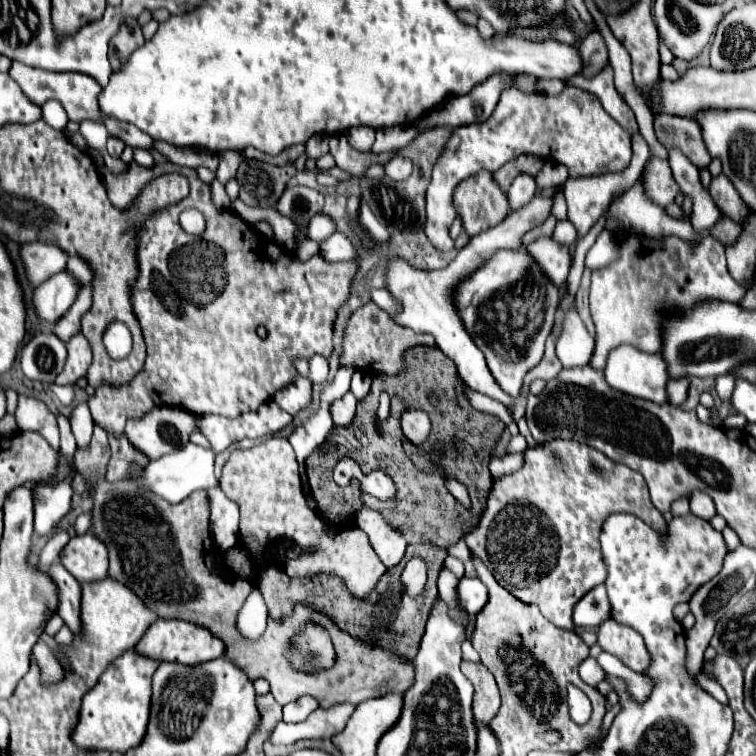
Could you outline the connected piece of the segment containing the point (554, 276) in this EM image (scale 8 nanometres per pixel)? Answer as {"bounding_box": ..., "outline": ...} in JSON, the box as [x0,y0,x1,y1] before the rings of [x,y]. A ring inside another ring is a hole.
{"bounding_box":[526,237,572,285],"outline":[[[538,237],[534,243],[526,247],[526,251],[534,257],[534,261],[546,271],[546,275],[556,283],[564,285],[570,273],[572,255],[570,245],[562,245],[552,237]]]}

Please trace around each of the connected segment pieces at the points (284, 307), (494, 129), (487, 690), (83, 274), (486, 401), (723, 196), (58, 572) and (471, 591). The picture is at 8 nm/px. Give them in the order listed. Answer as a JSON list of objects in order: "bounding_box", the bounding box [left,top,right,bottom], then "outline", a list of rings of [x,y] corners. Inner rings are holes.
[{"bounding_box":[88,163,356,437],"outline":[[[132,163],[128,173],[116,177],[106,167],[100,167],[108,199],[118,209],[128,209],[142,193],[142,187],[166,173],[186,175],[190,181],[190,195],[182,199],[182,203],[174,203],[174,207],[150,215],[138,233],[138,279],[134,281],[130,303],[134,303],[134,315],[138,315],[146,343],[144,369],[122,387],[102,383],[96,389],[96,395],[88,401],[94,423],[116,437],[124,433],[128,419],[142,417],[158,405],[174,405],[194,415],[224,415],[230,419],[258,409],[296,377],[292,365],[296,357],[308,359],[314,353],[328,357],[332,353],[332,323],[336,319],[336,309],[346,303],[348,285],[356,273],[354,263],[326,263],[320,255],[300,263],[276,243],[262,239],[261,246],[259,233],[253,227],[251,230],[248,222],[232,211],[218,211],[212,205],[210,187],[198,179],[194,169],[178,167],[174,163],[146,169]],[[188,207],[194,207],[204,215],[206,231],[200,239],[207,243],[194,243],[196,238],[182,231],[178,215]],[[258,325],[268,329],[268,339],[256,335]]]},{"bounding_box":[426,85,632,251],"outline":[[[566,85],[560,95],[552,97],[526,93],[522,89],[504,89],[494,109],[494,115],[486,123],[468,125],[452,131],[452,137],[446,141],[444,151],[434,163],[432,181],[428,185],[426,235],[432,245],[442,251],[454,247],[448,231],[452,221],[456,219],[456,209],[452,203],[452,193],[456,185],[478,171],[498,171],[498,167],[502,167],[510,159],[516,159],[522,153],[562,163],[568,167],[568,175],[574,179],[618,173],[628,167],[632,157],[630,135],[602,109],[598,97],[592,95],[594,99],[588,101],[590,93],[572,85]]]},{"bounding_box":[460,661,500,723],"outline":[[[462,661],[460,669],[472,681],[472,685],[476,689],[474,705],[482,707],[482,711],[474,711],[478,721],[484,721],[484,723],[492,721],[494,715],[498,713],[498,707],[500,707],[500,693],[498,693],[494,677],[490,675],[490,671],[482,663]]]},{"bounding_box":[66,255,92,287],"outline":[[[74,255],[74,257],[68,259],[68,267],[66,267],[66,269],[78,279],[78,283],[80,283],[82,287],[92,281],[90,267],[86,267],[86,263],[82,263],[82,259],[78,259],[78,255]]]},{"bounding_box":[462,382,513,425],"outline":[[[462,382],[462,388],[472,407],[476,410],[497,416],[505,425],[513,422],[511,413],[502,403],[470,389],[464,382]]]},{"bounding_box":[710,175,750,223],"outline":[[[718,175],[716,179],[712,179],[710,185],[710,197],[714,199],[716,207],[730,217],[736,223],[744,223],[746,217],[750,215],[750,211],[746,209],[746,205],[740,201],[734,185],[728,181],[726,175]]]},{"bounding_box":[48,565,82,637],"outline":[[[52,565],[48,569],[48,573],[56,581],[56,585],[58,585],[58,597],[60,597],[58,615],[64,619],[66,627],[76,637],[82,631],[82,619],[80,619],[82,587],[66,569],[62,569],[62,565]]]},{"bounding_box":[458,577,488,615],"outline":[[[462,577],[458,591],[460,591],[460,601],[466,607],[466,611],[470,611],[470,615],[476,615],[486,605],[488,591],[486,591],[486,585],[480,579]]]}]

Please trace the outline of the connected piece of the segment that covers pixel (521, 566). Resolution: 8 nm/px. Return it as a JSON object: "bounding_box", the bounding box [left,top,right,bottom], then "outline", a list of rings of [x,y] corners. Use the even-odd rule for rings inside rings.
{"bounding_box":[464,439,666,629],"outline":[[[550,439],[550,441],[542,443],[542,445],[538,445],[536,449],[524,451],[524,465],[522,465],[516,473],[510,473],[510,475],[498,479],[498,481],[492,485],[492,491],[490,491],[490,497],[488,497],[488,505],[486,505],[486,511],[482,513],[482,519],[480,519],[478,527],[476,527],[472,533],[468,533],[468,535],[464,537],[464,541],[466,541],[466,545],[468,545],[470,553],[472,553],[472,557],[482,559],[482,563],[488,567],[488,571],[494,575],[494,579],[496,579],[502,587],[506,587],[506,591],[510,591],[516,599],[520,599],[520,601],[524,601],[524,603],[536,605],[536,607],[542,611],[542,615],[544,615],[550,623],[554,623],[556,627],[560,627],[560,629],[574,629],[574,623],[572,623],[572,609],[574,609],[574,605],[578,603],[578,599],[580,599],[586,591],[590,591],[592,587],[596,587],[596,585],[600,585],[600,583],[606,581],[606,565],[604,565],[604,559],[602,559],[602,551],[600,551],[600,541],[598,541],[598,537],[600,537],[600,531],[602,531],[602,523],[604,523],[606,517],[612,515],[612,513],[634,513],[636,517],[640,517],[646,524],[656,529],[658,533],[666,533],[666,521],[664,521],[664,517],[656,511],[656,507],[650,503],[648,487],[646,487],[644,477],[642,477],[640,473],[632,471],[630,467],[626,467],[626,465],[622,465],[622,463],[610,461],[610,459],[608,459],[606,455],[602,455],[600,451],[594,451],[592,447],[586,447],[584,443],[578,443],[578,441],[574,441],[574,439]],[[548,525],[554,529],[554,535],[556,535],[558,541],[548,541]]]}

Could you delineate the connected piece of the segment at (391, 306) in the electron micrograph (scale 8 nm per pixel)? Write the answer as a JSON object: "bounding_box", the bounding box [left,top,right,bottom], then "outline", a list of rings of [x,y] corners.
{"bounding_box":[371,289,400,316],"outline":[[[374,289],[371,292],[371,301],[377,304],[380,308],[384,309],[391,316],[396,315],[400,311],[400,303],[395,299],[392,294],[386,290]]]}

